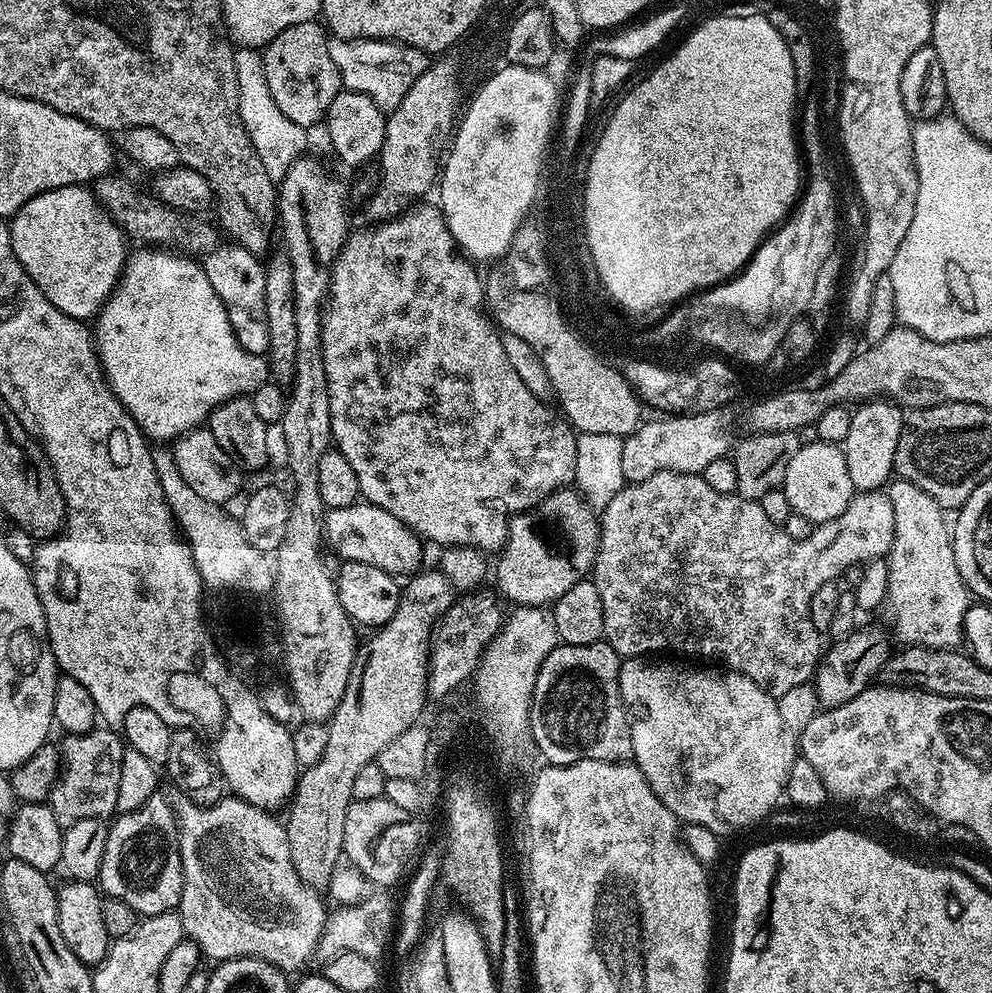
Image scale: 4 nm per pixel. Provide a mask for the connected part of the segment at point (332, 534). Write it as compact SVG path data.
M367 502L331 509L324 517L324 540L342 561L366 562L366 566L378 566L378 570L386 570L397 578L403 577L403 572L412 574L421 567L420 559L425 548L420 537L394 518L390 510L382 510Z

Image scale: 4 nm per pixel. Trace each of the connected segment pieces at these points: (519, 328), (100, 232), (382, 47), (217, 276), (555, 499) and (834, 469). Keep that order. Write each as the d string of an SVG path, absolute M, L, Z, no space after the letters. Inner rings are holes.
M520 225L514 242L505 256L491 265L492 273L486 276L486 304L492 311L495 323L504 332L518 335L538 354L552 383L554 399L565 420L577 433L612 434L628 436L642 423L640 416L641 397L621 369L599 354L588 341L578 333L569 331L560 324L560 312L556 312L556 300L548 300L548 268L544 268L544 252L540 252L540 236L532 228Z
M71 184L68 188L41 192L16 211L16 215L11 217L10 227L14 254L18 262L22 262L26 274L30 274L34 286L42 290L44 297L58 310L62 310L62 314L75 320L88 322L99 316L124 274L124 263L128 261L130 247L125 232L100 205L95 191L83 184Z
M329 39L330 58L334 58L334 66L338 66L340 83L349 92L366 94L378 107L391 110L406 98L406 92L422 78L422 74L430 63L429 53L421 48L411 48L409 44L398 44L395 40L337 40Z
M231 246L224 249L217 247L211 254L203 257L206 278L210 278L210 286L214 286L214 294L226 306L226 314L230 318L230 326L234 330L234 338L250 354L264 356L270 346L270 330L266 326L266 274L261 257L255 256L243 246Z
M575 487L559 488L556 492L551 492L541 504L519 512L508 521L508 540L498 553L500 561L497 564L495 561L494 564L495 591L505 601L513 600L513 605L516 606L551 606L558 598L562 598L562 594L566 594L566 590L570 590L570 586L574 586L591 573L599 549L600 521L597 509L593 508Z
M822 439L814 441L813 444L800 445L794 458L790 458L790 466L786 466L786 478L782 487L792 510L804 515L805 518L810 518L810 522L816 525L830 522L830 518L838 518L838 514L846 510L846 506L852 501L856 492L854 482L850 482L850 469L846 466L843 447L839 444L827 444Z

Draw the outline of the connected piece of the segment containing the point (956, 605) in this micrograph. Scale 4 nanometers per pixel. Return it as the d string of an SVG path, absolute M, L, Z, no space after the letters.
M896 478L887 485L886 491L890 498L890 506L894 506L894 542L890 546L886 557L888 562L888 598L883 605L882 613L884 612L889 626L892 627L893 633L891 632L891 635L893 637L896 635L901 640L900 644L904 646L959 649L964 640L964 619L970 607L970 593L966 582L962 578L962 574L958 570L958 562L954 562L950 524L949 521L944 521L944 516L946 516L945 509L941 508L938 502L934 502L934 498L930 494L926 494L926 490L918 490L918 486L914 486L914 482L906 482L905 480Z

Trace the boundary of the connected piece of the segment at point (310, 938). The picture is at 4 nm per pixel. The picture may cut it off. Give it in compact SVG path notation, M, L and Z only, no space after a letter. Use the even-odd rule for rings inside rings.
M176 794L171 797L176 815L176 831L180 834L180 861L184 885L179 913L187 939L200 947L212 962L253 956L270 962L285 974L299 973L308 959L317 955L329 909L320 901L321 893L311 888L294 870L290 858L287 827L275 820L271 811L254 806L231 794L216 804L201 806L190 798Z

